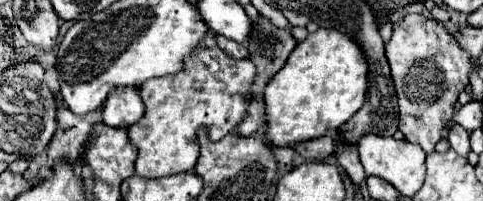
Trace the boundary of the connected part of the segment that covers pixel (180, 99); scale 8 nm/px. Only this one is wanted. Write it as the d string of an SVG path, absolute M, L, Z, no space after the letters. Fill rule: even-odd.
M209 34L205 44L185 60L183 72L147 80L139 90L145 102L145 116L137 124L129 126L129 140L139 150L135 172L145 178L161 178L193 170L199 144L197 130L207 126L211 140L227 136L245 118L251 100L249 86L253 84L253 76L255 64L249 58L239 64L239 60L233 60L217 48L213 34Z

